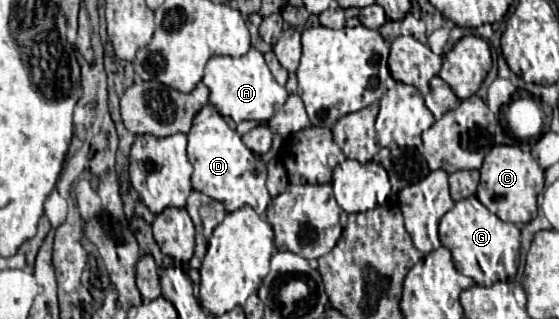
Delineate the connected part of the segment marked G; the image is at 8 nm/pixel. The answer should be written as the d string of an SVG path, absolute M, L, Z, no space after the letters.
M476 196L464 198L454 204L440 220L440 242L452 252L456 268L470 276L476 284L492 286L498 280L514 278L518 270L521 231L512 222L502 222L496 214L488 212Z

